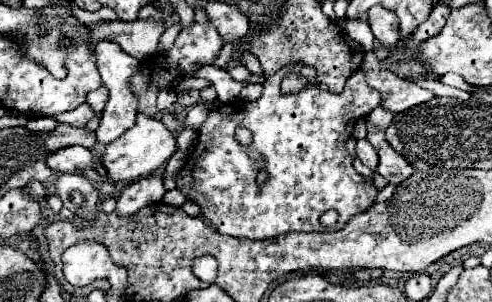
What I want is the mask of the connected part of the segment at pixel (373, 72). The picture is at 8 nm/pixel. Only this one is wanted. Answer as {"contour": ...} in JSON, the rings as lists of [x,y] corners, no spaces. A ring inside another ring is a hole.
{"contour":[[[365,52],[361,68],[367,68],[365,70],[367,84],[371,84],[375,90],[381,92],[381,98],[383,98],[381,106],[389,108],[395,114],[405,112],[411,106],[417,106],[417,104],[423,104],[423,102],[429,102],[431,98],[435,98],[435,94],[431,90],[425,90],[425,88],[417,86],[415,82],[399,78],[391,70],[381,68],[375,52]]]}

